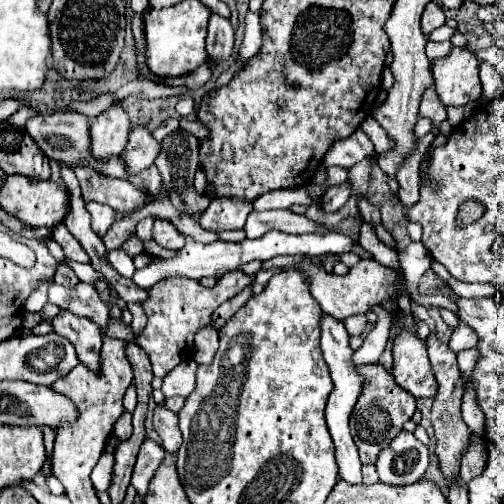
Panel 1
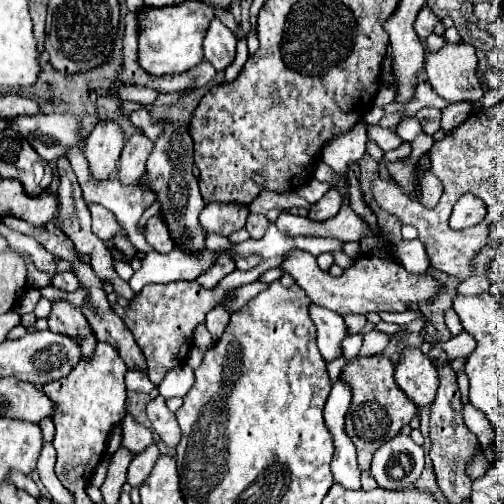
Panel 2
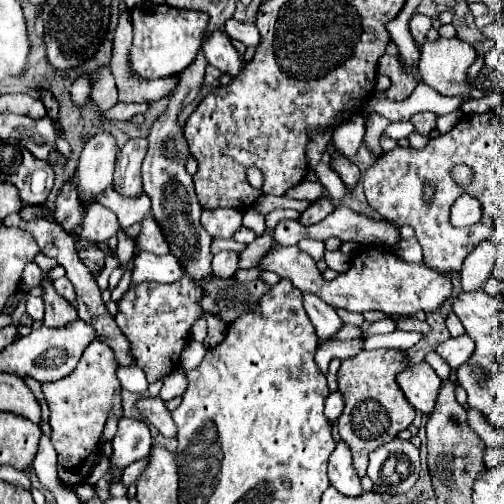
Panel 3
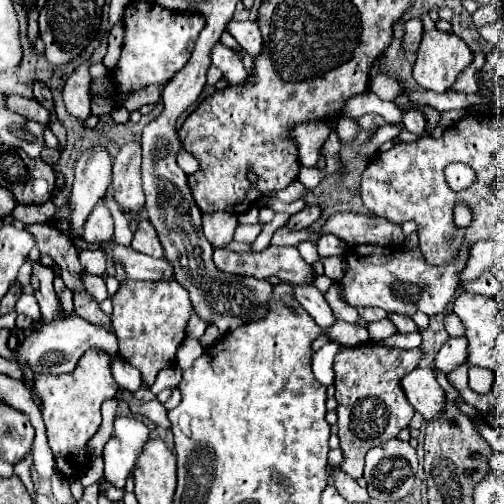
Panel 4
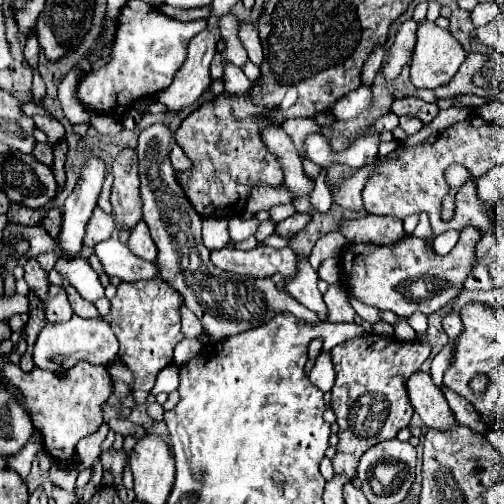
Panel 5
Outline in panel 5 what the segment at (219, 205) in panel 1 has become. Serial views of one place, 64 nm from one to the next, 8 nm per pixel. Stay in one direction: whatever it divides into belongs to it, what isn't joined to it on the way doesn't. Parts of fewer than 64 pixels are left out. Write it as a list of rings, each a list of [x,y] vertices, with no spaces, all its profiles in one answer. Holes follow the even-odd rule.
[[[204,218],[202,220],[202,240],[204,246],[208,250],[216,250],[228,244],[230,236],[228,236],[228,228],[226,228],[226,220],[220,218]]]

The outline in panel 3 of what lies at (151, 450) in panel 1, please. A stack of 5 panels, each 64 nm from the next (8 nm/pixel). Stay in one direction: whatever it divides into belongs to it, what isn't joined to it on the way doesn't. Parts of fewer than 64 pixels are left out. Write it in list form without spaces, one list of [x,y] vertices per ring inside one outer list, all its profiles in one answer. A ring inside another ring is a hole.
[[[148,456],[128,466],[128,468],[124,470],[124,474],[122,475],[122,483],[126,486],[135,484],[136,480],[140,476],[140,472],[143,472],[144,468],[146,468],[146,464],[148,464]]]

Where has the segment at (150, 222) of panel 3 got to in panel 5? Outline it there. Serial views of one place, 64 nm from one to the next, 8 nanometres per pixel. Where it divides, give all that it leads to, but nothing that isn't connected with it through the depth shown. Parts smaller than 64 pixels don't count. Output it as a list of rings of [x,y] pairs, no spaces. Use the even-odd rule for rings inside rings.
[[[142,220],[132,230],[130,240],[128,240],[128,248],[132,250],[134,256],[140,256],[142,260],[156,260],[156,246],[154,246],[150,232]]]

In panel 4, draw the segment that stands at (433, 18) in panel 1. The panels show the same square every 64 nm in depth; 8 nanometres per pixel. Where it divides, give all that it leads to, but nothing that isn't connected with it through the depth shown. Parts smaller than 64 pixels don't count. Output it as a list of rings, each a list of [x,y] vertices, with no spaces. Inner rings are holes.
[[[414,18],[414,20],[408,20],[404,24],[404,34],[402,34],[402,50],[412,54],[418,50],[418,44],[420,44],[420,38],[422,38],[422,20],[420,18]]]

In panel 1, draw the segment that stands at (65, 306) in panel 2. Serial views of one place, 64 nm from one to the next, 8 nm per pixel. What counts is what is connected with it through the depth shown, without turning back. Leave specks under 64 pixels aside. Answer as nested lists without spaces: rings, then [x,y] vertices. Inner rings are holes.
[[[62,310],[58,316],[54,316],[52,326],[56,334],[66,336],[74,344],[78,360],[90,370],[98,372],[100,346],[102,346],[100,328],[88,318],[74,316],[70,310]]]

